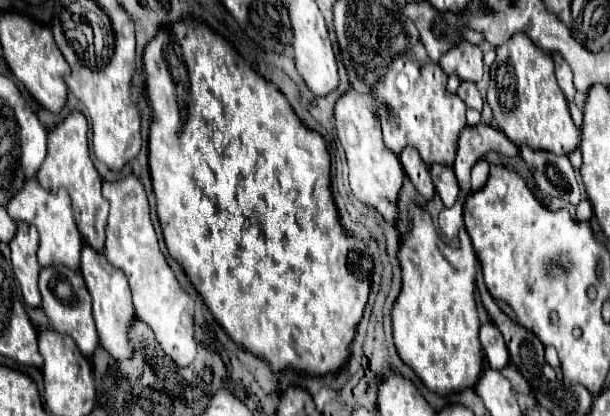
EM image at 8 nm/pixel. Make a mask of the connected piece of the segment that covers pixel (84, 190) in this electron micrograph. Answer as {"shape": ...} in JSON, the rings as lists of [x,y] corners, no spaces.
{"shape":[[[71,111],[61,123],[49,129],[47,133],[47,157],[37,173],[37,181],[47,191],[57,191],[59,187],[67,189],[73,203],[75,223],[85,237],[85,241],[95,249],[103,251],[105,247],[105,223],[109,213],[109,203],[101,195],[101,177],[93,167],[89,147],[87,147],[87,119],[81,111]]]}

